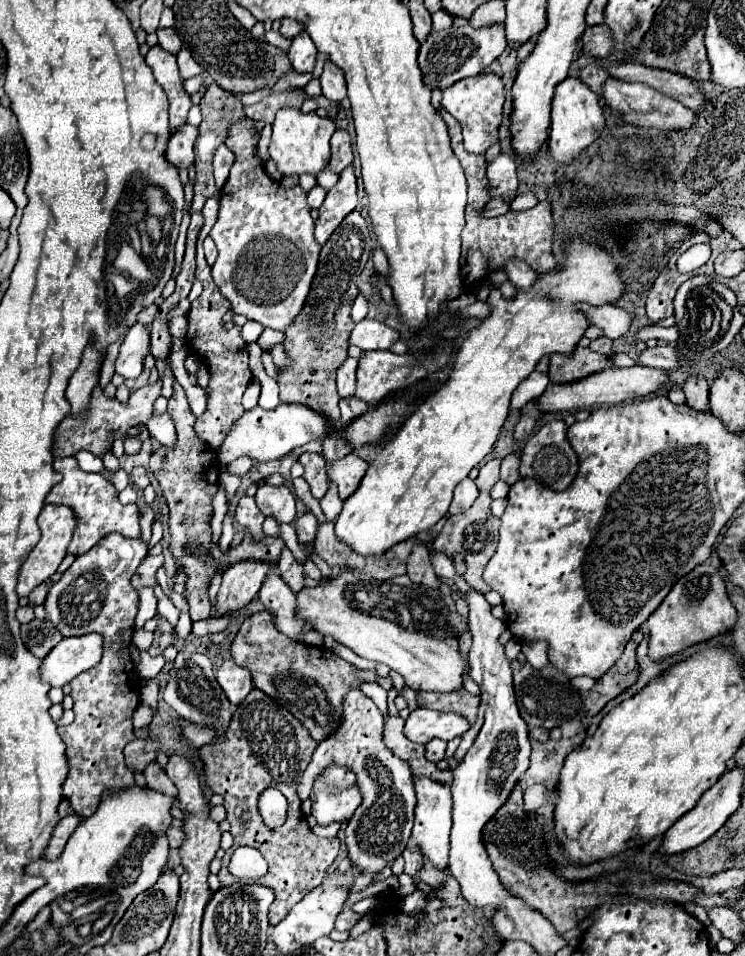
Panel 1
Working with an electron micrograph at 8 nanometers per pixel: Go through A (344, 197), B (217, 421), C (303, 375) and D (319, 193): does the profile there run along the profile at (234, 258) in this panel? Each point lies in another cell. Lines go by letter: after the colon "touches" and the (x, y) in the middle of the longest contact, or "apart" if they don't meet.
A: touches (314, 234)
B: touches (219, 289)
C: touches (309, 291)
D: touches (308, 202)

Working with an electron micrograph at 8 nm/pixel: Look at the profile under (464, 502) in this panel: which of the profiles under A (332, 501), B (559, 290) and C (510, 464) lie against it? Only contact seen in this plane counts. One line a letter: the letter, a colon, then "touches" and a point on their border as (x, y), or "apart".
A: apart
B: touches (453, 492)
C: apart

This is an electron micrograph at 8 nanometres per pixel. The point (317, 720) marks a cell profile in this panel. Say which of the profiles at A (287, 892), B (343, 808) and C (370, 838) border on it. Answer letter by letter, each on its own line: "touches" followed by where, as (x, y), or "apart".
A: touches (288, 712)
B: apart
C: touches (342, 714)

